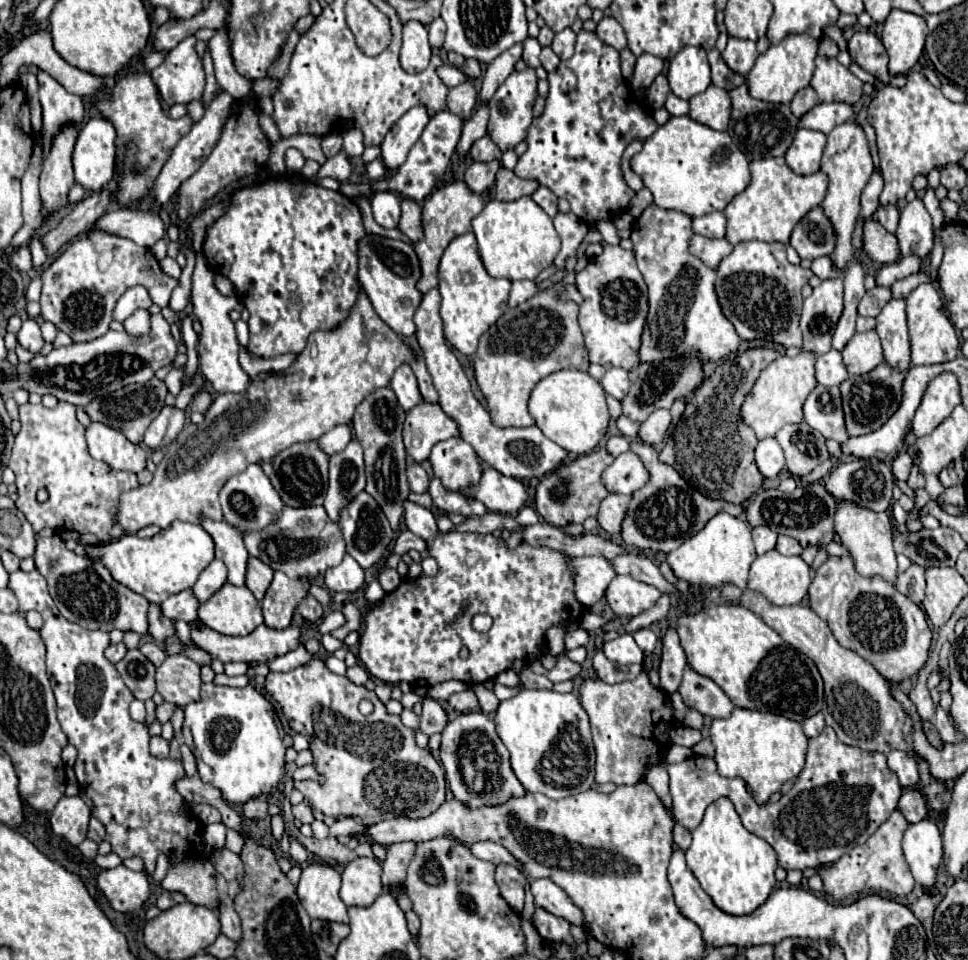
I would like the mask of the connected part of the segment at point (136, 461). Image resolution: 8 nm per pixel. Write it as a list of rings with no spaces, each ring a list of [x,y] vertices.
[[[91,422],[85,430],[89,454],[97,460],[107,462],[115,470],[141,472],[147,464],[147,452],[139,444],[131,444],[123,432],[109,428],[107,424]]]

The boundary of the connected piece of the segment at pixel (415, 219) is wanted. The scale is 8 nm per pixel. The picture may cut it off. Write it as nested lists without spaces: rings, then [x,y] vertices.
[[[401,200],[401,218],[397,226],[405,236],[409,236],[411,242],[417,242],[423,238],[423,228],[421,228],[421,206],[415,200]]]

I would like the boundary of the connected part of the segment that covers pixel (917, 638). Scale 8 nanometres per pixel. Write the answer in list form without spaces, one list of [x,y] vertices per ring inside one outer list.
[[[829,556],[815,572],[809,588],[811,608],[833,630],[841,646],[857,652],[887,680],[899,684],[927,662],[931,630],[925,612],[909,602],[897,588],[881,578],[863,578],[855,572],[851,558]]]

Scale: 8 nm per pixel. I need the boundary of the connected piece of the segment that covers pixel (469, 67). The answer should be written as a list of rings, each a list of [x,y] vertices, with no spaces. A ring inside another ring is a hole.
[[[465,60],[465,64],[461,66],[461,72],[467,74],[471,80],[481,76],[481,64],[477,60]]]

